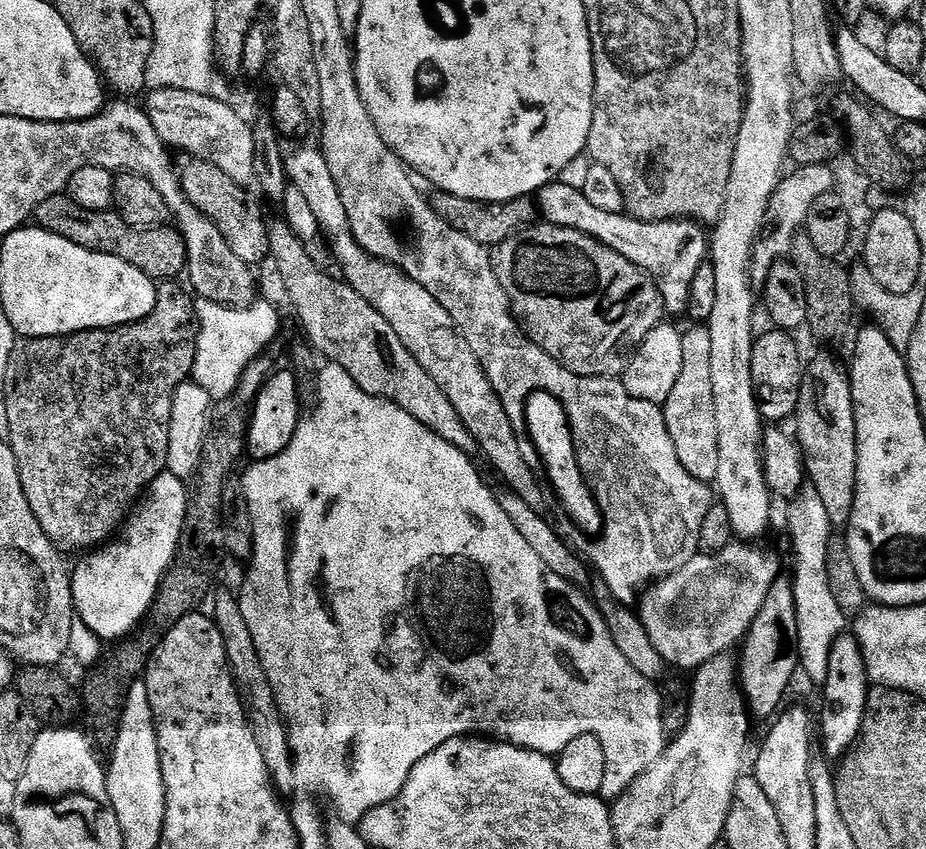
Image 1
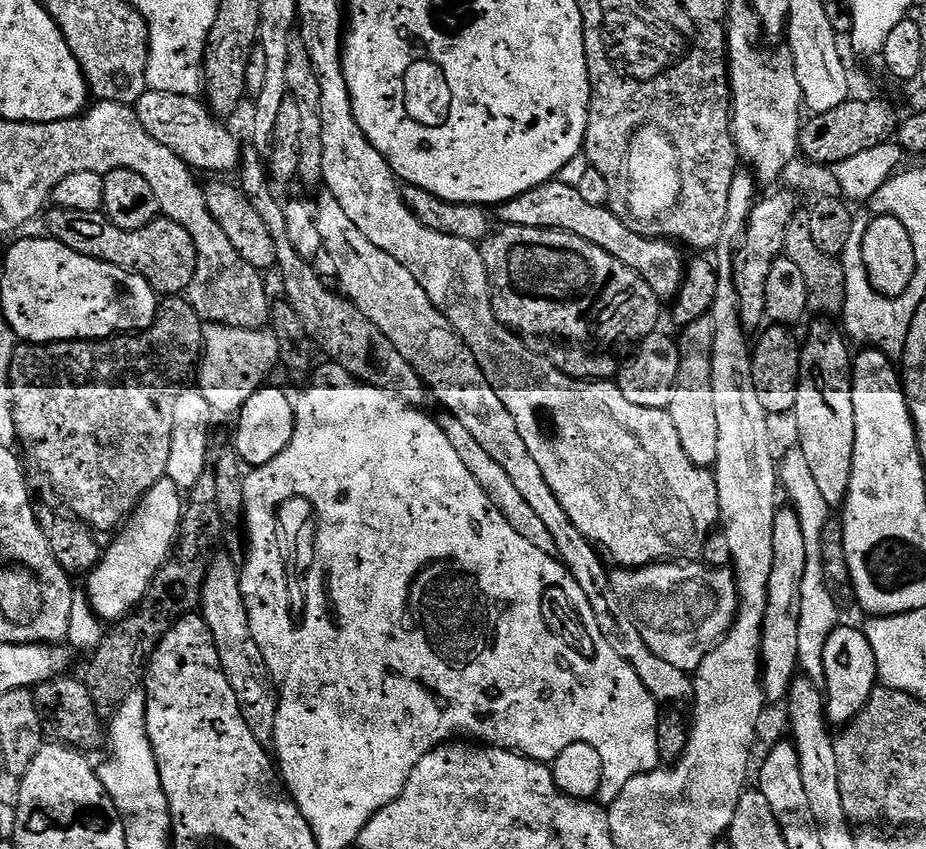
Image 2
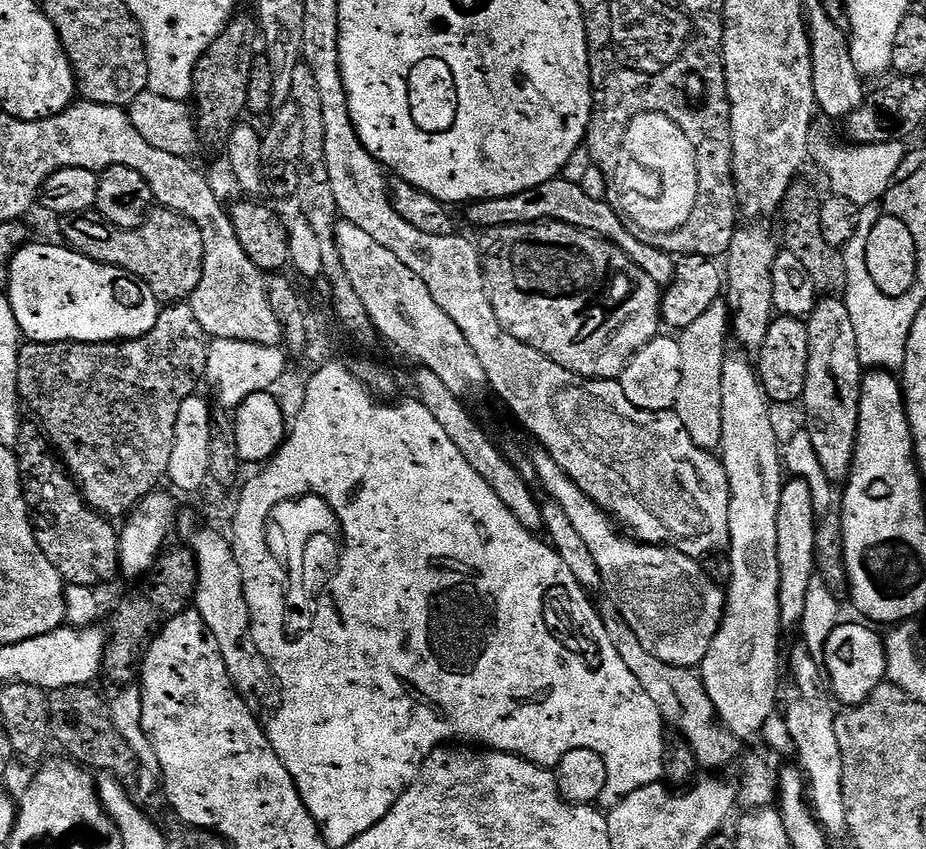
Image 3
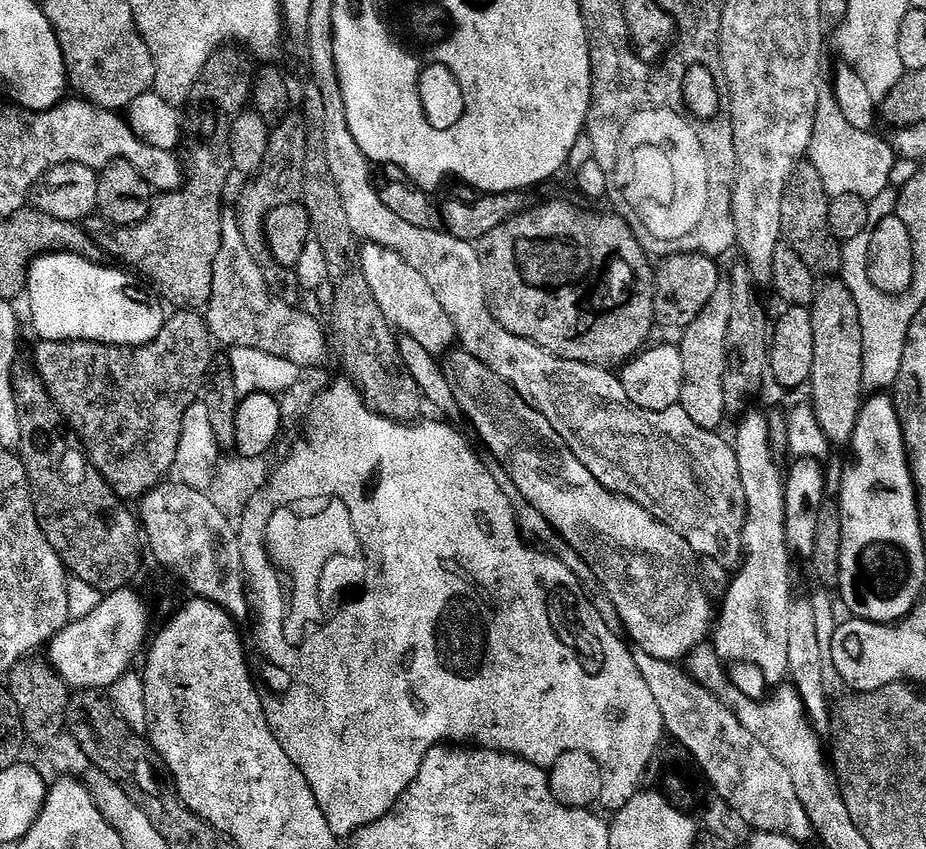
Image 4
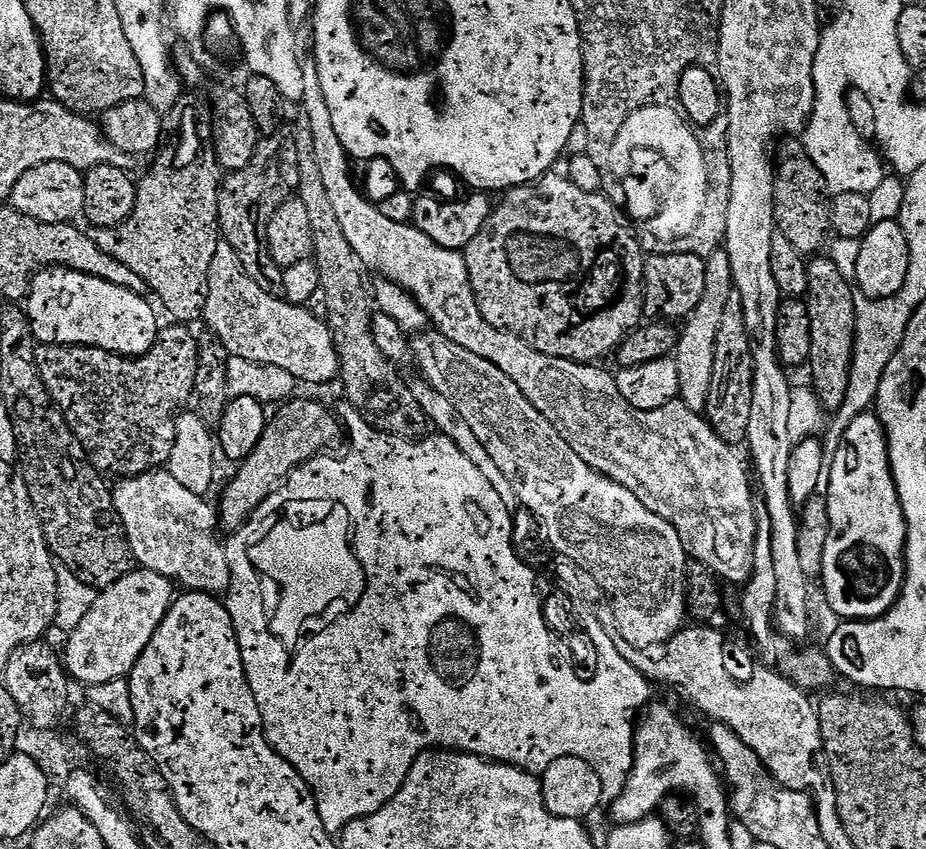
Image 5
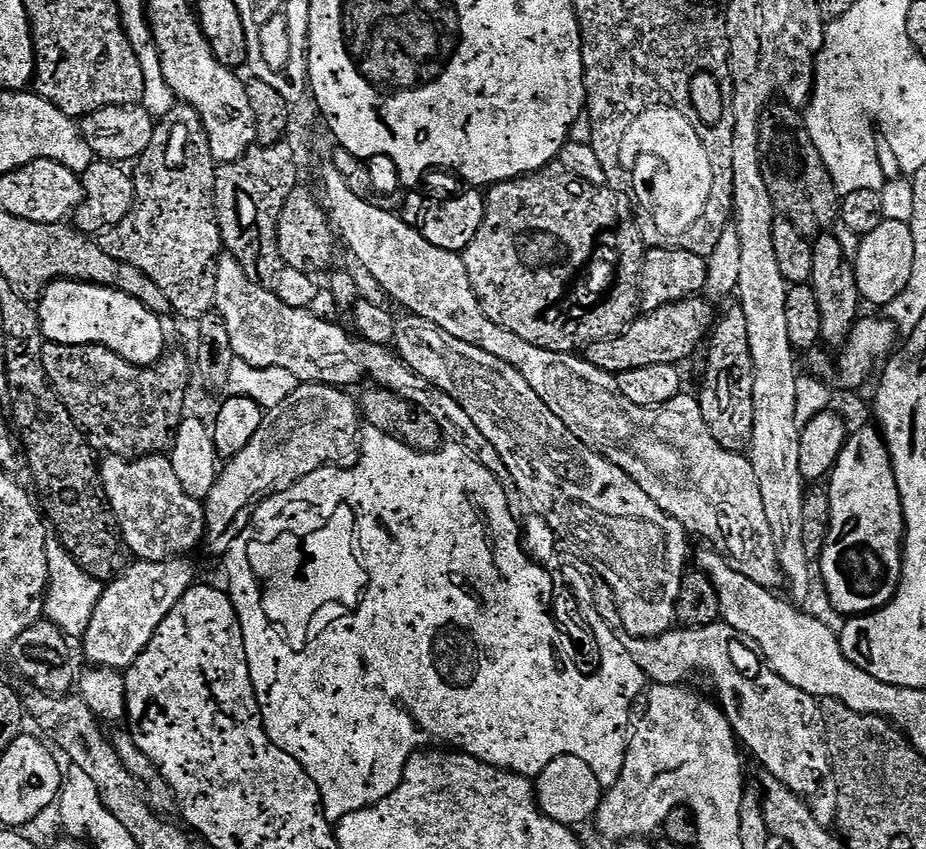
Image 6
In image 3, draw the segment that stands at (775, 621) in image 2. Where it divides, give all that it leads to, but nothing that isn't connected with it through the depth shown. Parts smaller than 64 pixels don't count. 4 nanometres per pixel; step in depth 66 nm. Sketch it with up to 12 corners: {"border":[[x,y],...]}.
{"border":[[789,479],[778,510],[778,602],[799,629],[816,576],[818,510]]}

